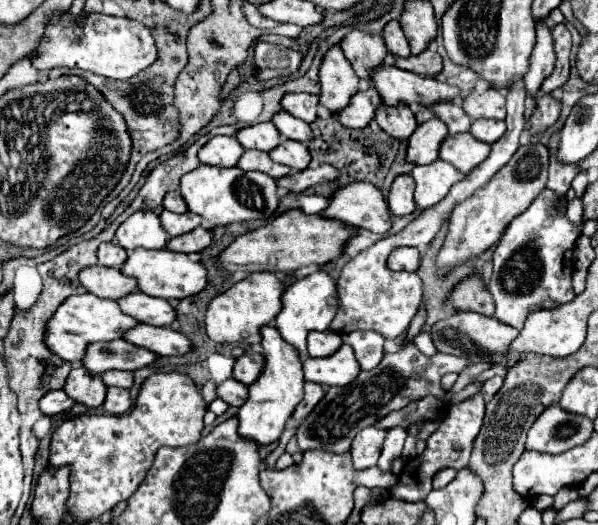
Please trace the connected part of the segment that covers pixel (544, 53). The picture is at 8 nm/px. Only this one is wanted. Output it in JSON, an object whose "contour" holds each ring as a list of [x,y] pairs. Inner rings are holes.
{"contour":[[[540,22],[536,26],[536,34],[538,34],[538,42],[536,42],[536,48],[534,48],[532,58],[530,58],[530,70],[524,76],[526,90],[532,98],[538,96],[542,80],[546,76],[550,76],[550,72],[554,70],[554,60],[556,60],[552,36],[550,36],[550,30],[544,22]]]}

